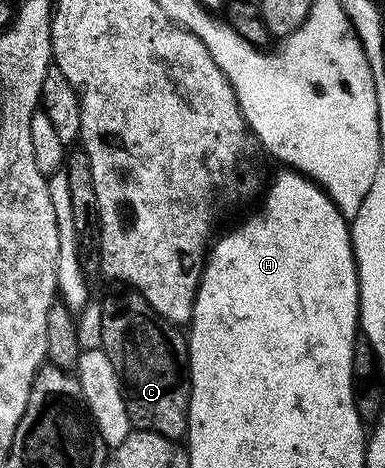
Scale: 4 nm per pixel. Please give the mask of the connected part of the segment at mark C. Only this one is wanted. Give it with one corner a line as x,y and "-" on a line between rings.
123,293
114,295
100,310
99,349
110,356
118,372
132,427
183,439
188,433
188,339
162,315
152,313
141,294

